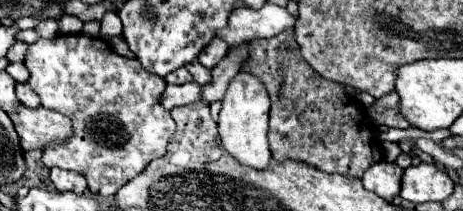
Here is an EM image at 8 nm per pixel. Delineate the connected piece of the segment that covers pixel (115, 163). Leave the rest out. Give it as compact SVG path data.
M82 33L56 35L54 39L38 39L28 47L26 69L30 71L28 85L40 97L42 107L54 109L72 121L72 137L50 143L42 151L46 167L62 167L78 171L86 177L88 189L94 195L114 195L122 185L136 177L152 159L164 157L168 143L176 133L176 123L170 111L162 107L160 97L166 81L160 75L146 71L138 59L118 55L104 39L92 39Z

